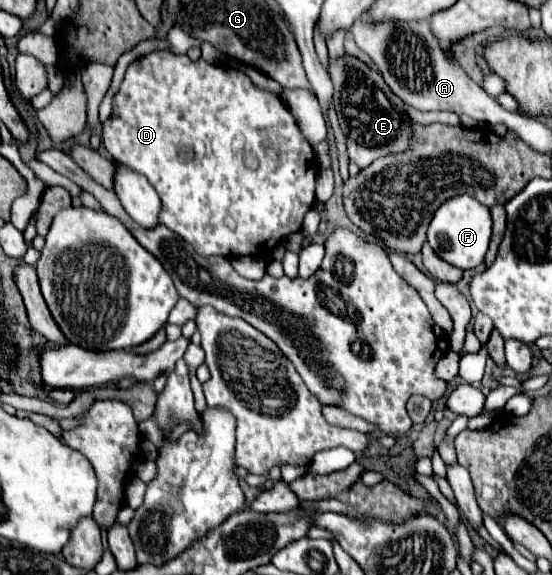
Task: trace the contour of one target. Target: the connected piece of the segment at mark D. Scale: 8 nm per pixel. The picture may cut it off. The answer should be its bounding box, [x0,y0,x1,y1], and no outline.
[102,50,316,258]

